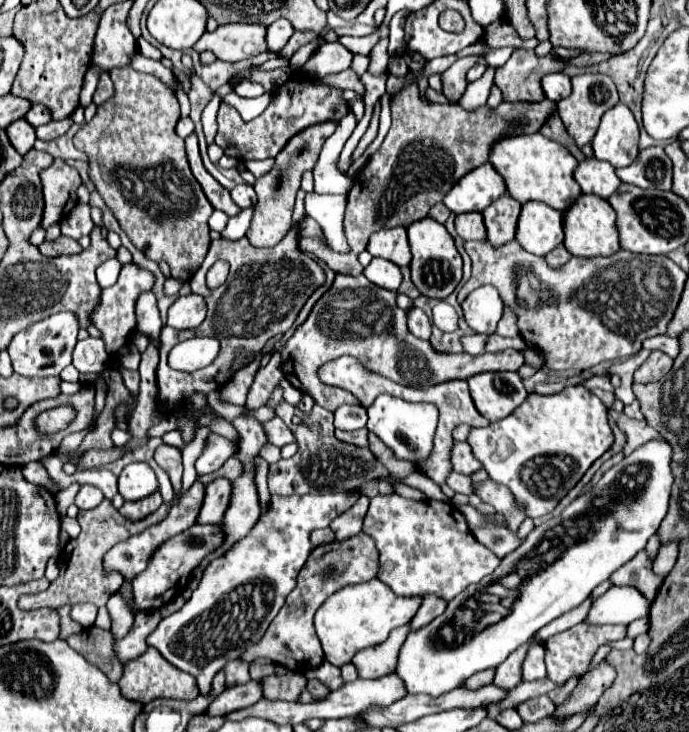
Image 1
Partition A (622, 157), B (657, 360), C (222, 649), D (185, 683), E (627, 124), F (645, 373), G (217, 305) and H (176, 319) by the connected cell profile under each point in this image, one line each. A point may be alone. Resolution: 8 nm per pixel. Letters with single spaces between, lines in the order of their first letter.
A E
B F
C
D
G
H

